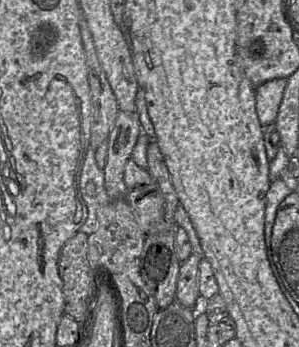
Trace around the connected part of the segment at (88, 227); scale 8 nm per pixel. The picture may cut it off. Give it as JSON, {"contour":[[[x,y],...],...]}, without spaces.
{"contour":[[[89,147],[79,180],[81,196],[88,212],[87,219],[79,231],[88,236],[98,230],[97,209],[112,201],[104,187],[104,170],[96,164],[95,151]]]}

